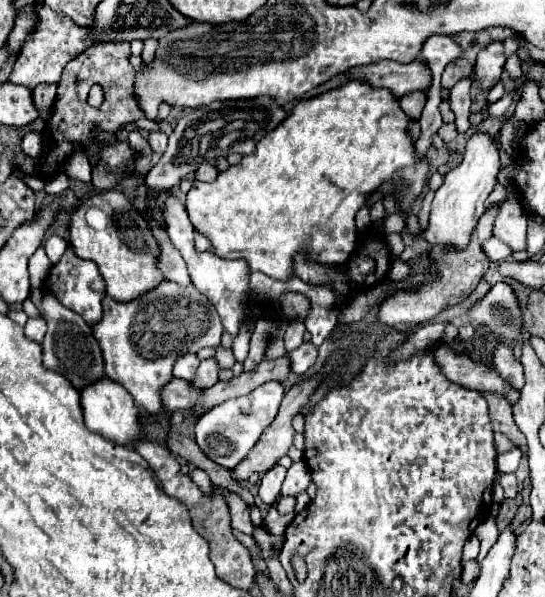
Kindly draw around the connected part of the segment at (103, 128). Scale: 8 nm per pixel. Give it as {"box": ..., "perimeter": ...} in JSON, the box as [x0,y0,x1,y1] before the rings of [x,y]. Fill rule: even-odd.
{"box":[32,44,144,180],"perimeter":[[[100,44],[90,46],[78,58],[66,64],[62,78],[58,82],[56,102],[52,106],[50,118],[46,120],[46,128],[42,132],[42,154],[40,154],[40,170],[32,174],[40,180],[50,180],[58,174],[62,160],[68,160],[74,152],[84,150],[96,144],[98,134],[116,134],[124,130],[126,124],[134,124],[144,118],[142,108],[138,108],[138,100],[134,100],[134,68],[130,64],[130,44]],[[100,84],[104,90],[104,102],[100,108],[92,108],[88,104],[88,90]]]}

